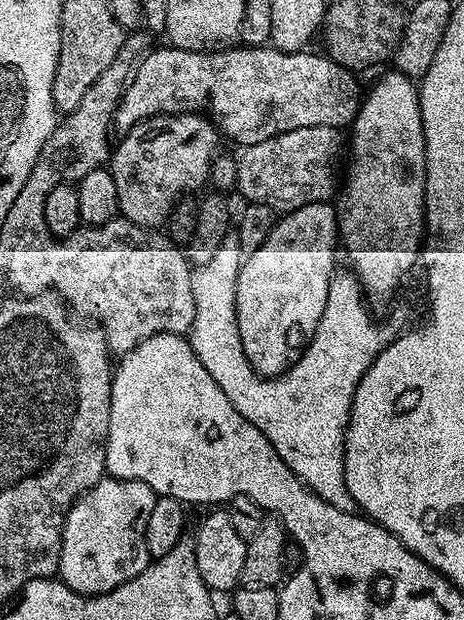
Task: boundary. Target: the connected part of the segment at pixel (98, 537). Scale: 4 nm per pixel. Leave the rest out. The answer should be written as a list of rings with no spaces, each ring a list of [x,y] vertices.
[[[104,476],[71,505],[63,519],[58,577],[79,594],[107,594],[133,580],[149,565],[145,528],[156,495],[144,482]]]

